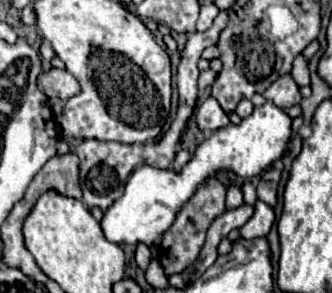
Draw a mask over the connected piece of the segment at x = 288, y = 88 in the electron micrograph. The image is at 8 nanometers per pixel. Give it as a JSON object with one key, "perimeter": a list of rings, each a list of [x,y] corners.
{"perimeter":[[[281,75],[275,83],[269,85],[269,89],[263,93],[263,97],[273,101],[281,109],[297,105],[301,101],[299,87],[297,87],[297,83],[293,81],[291,75]]]}

